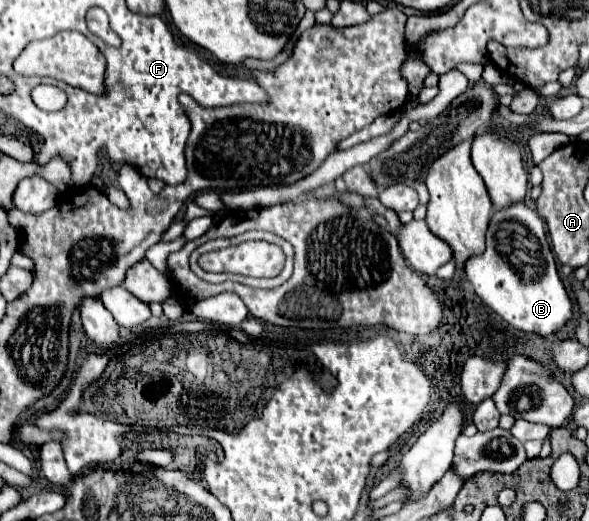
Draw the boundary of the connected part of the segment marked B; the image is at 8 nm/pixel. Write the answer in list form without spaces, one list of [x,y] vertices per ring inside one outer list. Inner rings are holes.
[[[524,201],[494,211],[490,219],[490,227],[486,231],[486,249],[484,253],[474,255],[464,263],[464,279],[472,285],[474,293],[494,313],[498,313],[508,325],[512,325],[518,331],[550,337],[556,331],[560,331],[568,319],[572,319],[572,301],[558,277],[556,261],[544,233],[544,221],[540,219],[538,211],[528,207]]]

